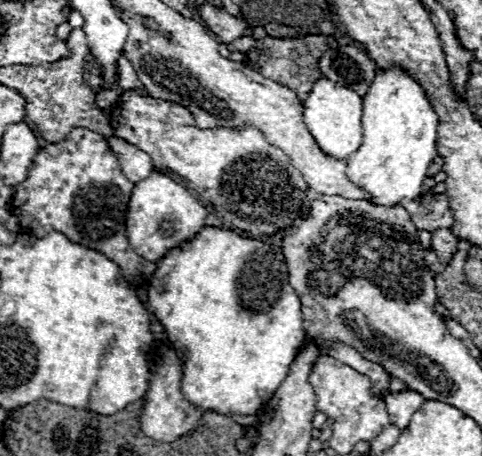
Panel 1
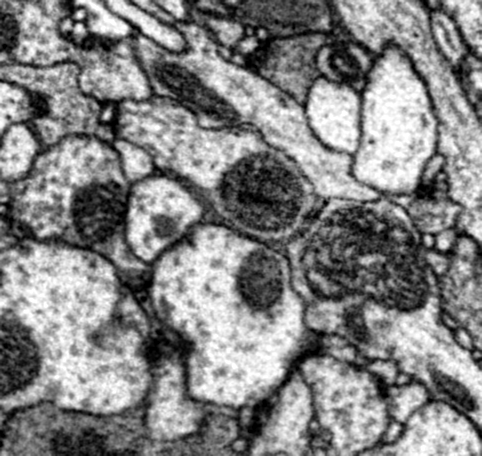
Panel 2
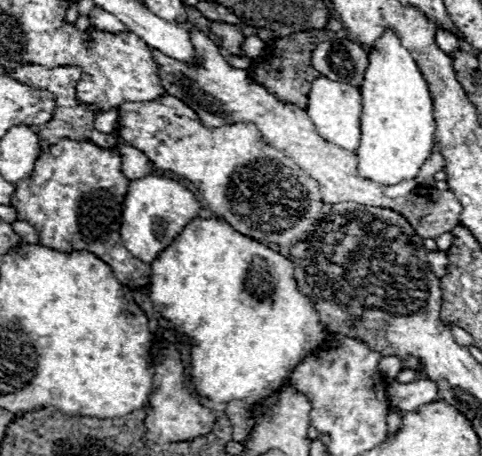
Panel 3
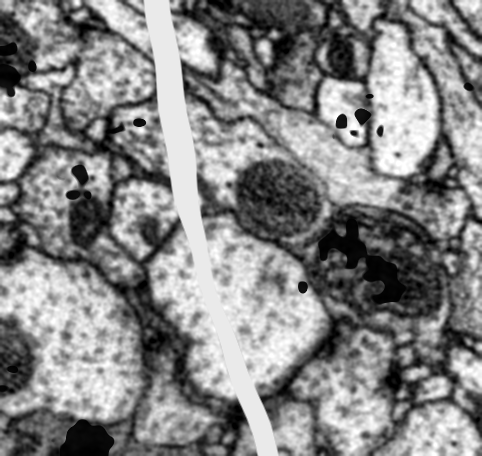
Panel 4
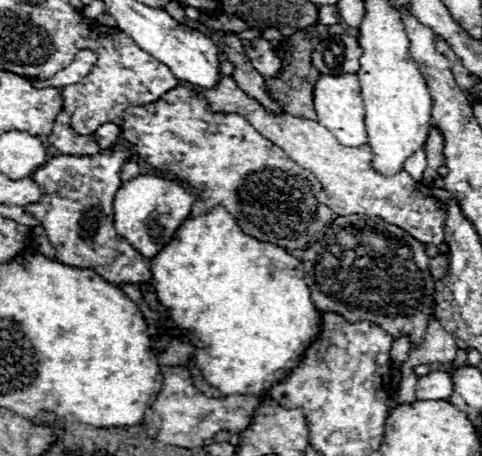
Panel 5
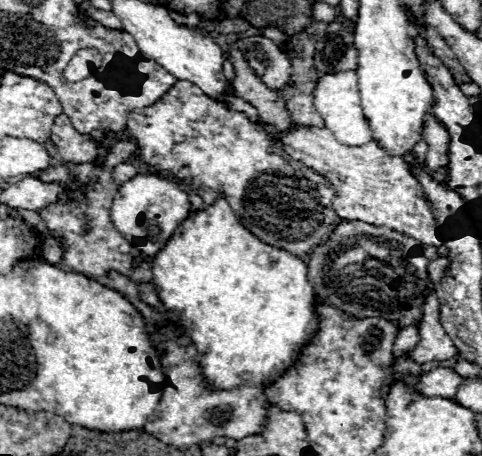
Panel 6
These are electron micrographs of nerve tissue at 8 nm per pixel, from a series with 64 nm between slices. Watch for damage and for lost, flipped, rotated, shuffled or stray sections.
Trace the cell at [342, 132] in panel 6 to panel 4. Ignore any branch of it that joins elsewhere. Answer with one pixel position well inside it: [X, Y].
[343, 103]

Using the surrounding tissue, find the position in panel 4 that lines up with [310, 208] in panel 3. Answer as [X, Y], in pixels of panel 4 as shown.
[315, 207]

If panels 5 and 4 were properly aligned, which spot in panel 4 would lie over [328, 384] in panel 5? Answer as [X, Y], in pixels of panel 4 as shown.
[336, 383]

